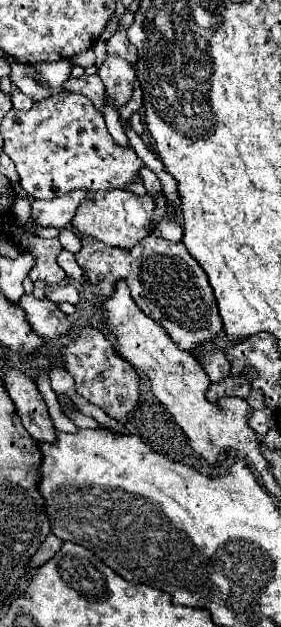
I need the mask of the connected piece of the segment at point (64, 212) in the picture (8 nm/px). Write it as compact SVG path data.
M78 188L74 192L68 192L60 198L52 200L34 200L32 204L32 218L40 226L54 226L62 228L72 222L72 216L80 208L80 202L88 198L88 190Z

